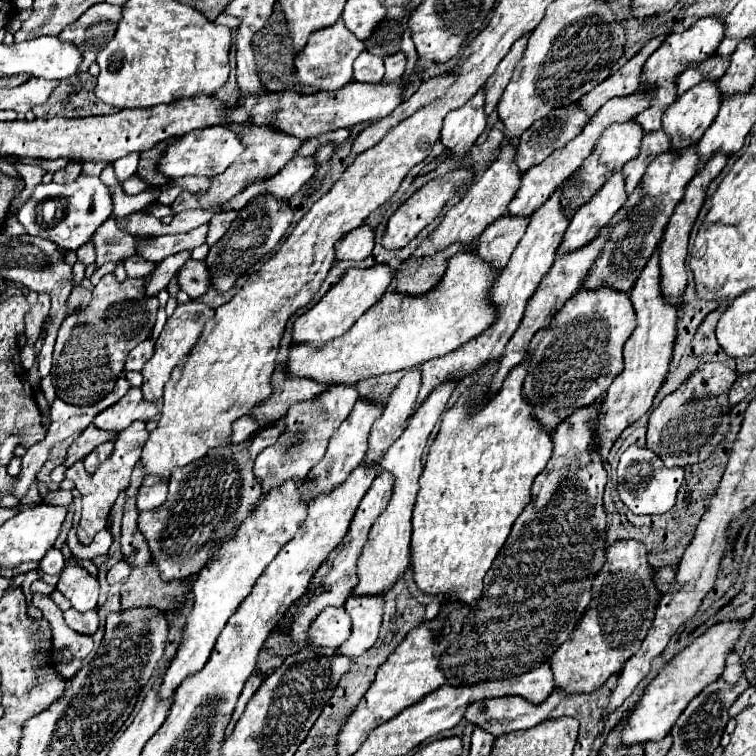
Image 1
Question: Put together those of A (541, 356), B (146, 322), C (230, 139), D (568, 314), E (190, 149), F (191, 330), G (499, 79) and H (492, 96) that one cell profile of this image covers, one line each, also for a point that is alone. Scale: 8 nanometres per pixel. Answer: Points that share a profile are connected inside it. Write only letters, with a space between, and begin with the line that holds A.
A D
B
C E
F
G H

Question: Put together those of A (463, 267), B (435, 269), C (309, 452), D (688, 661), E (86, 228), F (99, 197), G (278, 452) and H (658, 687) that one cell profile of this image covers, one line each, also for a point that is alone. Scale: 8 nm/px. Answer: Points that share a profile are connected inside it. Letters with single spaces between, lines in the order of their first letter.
A
B
C G
D H
E F

